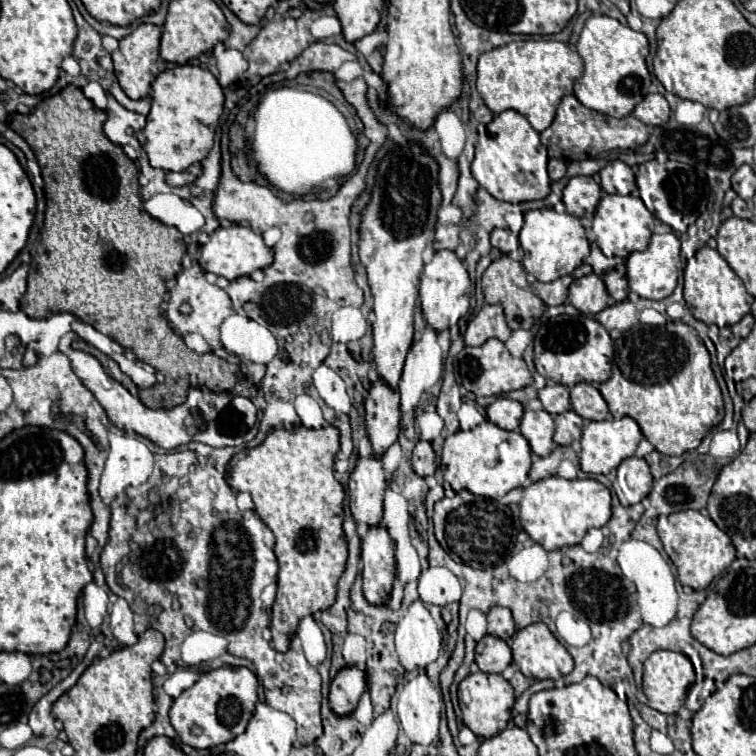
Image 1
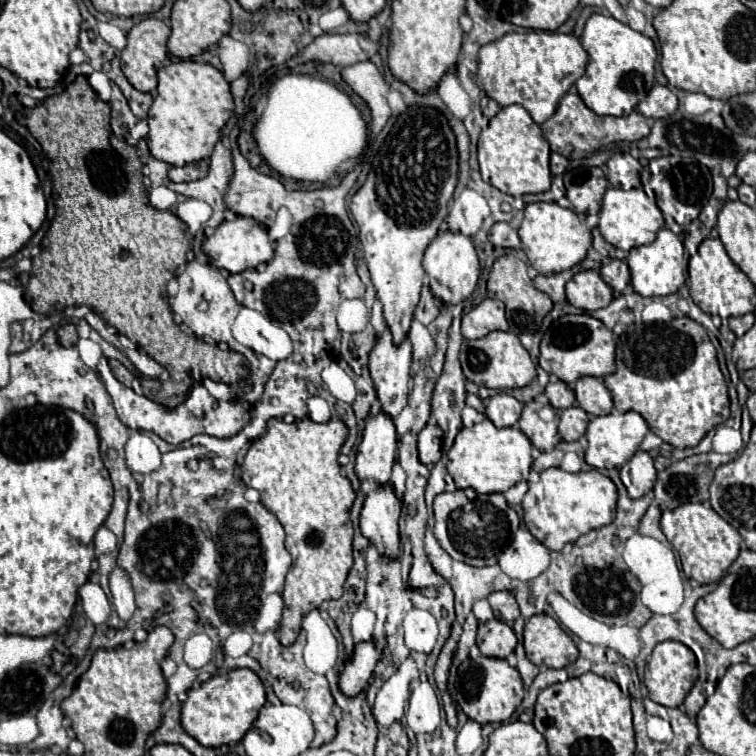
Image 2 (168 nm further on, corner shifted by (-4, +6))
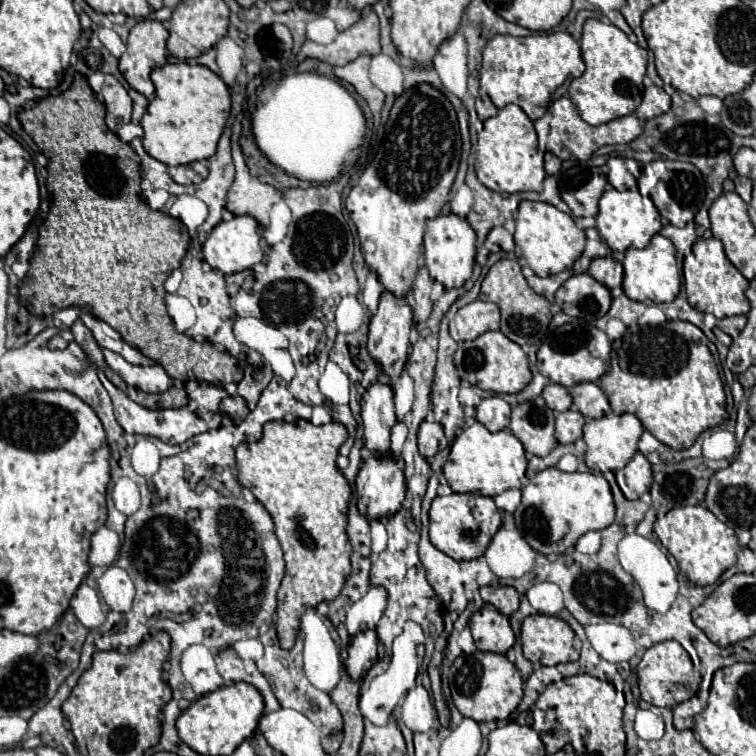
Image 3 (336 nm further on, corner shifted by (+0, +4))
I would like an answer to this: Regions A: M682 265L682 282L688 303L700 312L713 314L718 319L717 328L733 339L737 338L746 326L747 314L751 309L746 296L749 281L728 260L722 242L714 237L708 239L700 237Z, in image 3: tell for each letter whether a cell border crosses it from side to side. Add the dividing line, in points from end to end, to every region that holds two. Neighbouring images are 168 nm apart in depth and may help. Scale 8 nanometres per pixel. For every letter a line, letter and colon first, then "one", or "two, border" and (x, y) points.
A: two, border (746, 315), (729, 315), (718, 319)

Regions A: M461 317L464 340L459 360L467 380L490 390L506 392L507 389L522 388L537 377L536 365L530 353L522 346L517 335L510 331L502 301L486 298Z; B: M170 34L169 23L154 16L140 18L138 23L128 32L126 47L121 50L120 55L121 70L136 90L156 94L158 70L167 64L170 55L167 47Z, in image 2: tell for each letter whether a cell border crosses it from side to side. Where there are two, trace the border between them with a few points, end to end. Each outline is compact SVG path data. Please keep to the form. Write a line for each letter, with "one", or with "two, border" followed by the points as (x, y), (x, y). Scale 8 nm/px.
A: two, border (509, 331), (496, 329), (482, 337), (464, 339)
B: one

